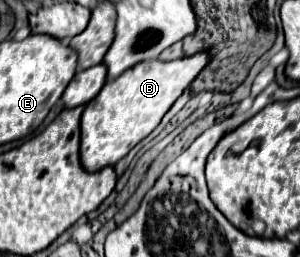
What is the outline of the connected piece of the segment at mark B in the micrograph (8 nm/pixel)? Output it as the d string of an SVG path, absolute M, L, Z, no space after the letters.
M198 51L176 61L142 61L124 75L108 81L82 113L80 159L88 171L98 171L118 163L134 145L146 139L174 105L174 101L190 87L198 73L210 63L210 51Z

